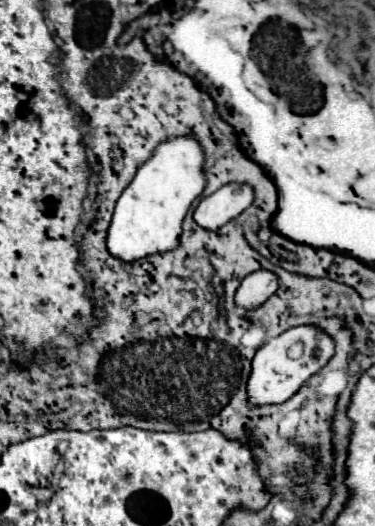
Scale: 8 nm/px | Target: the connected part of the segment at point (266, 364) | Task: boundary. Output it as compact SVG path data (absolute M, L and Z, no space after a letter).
M296 326L268 340L252 358L252 372L246 384L248 402L252 408L282 404L292 398L300 386L314 374L318 374L334 354L334 342L328 334L320 332L316 326Z

